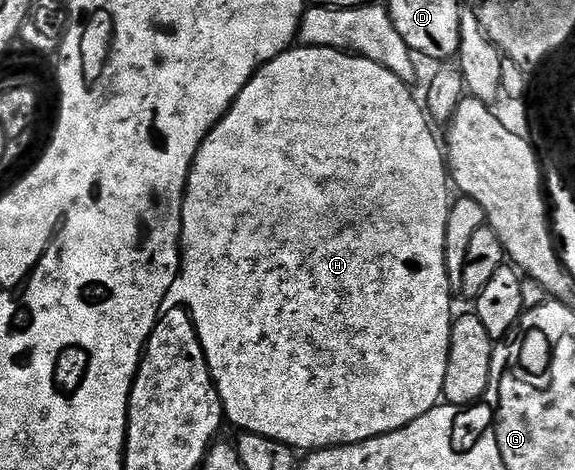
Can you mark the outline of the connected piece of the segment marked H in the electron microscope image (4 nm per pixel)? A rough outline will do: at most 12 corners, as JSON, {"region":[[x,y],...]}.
{"region":[[354,52],[201,144],[174,305],[296,452],[443,398],[445,150]]}

